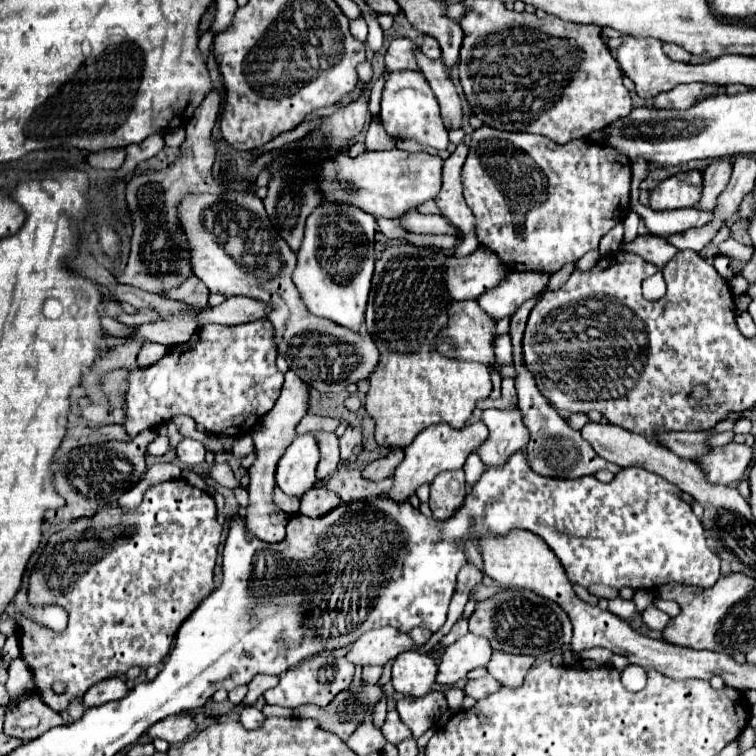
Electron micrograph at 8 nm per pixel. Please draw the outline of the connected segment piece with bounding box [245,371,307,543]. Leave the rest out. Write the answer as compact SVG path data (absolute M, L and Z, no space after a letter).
M289 371L285 375L285 383L283 383L283 389L281 389L281 395L279 395L275 407L251 431L257 459L249 467L251 483L247 487L249 505L245 507L245 527L249 533L253 533L255 537L259 537L261 541L267 541L267 543L277 543L277 541L285 539L285 525L287 525L289 517L285 511L281 511L273 503L273 489L277 487L275 485L275 467L277 467L277 461L281 459L281 453L285 453L285 445L289 445L289 441L293 441L295 425L301 421L301 417L305 413L307 413L307 385L293 371Z

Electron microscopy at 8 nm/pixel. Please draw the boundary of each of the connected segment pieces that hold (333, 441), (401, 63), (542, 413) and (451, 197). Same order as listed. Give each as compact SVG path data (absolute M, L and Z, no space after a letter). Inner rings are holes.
M315 431L317 441L319 441L319 449L321 449L321 461L317 467L317 479L325 479L329 473L333 473L339 465L339 443L337 443L337 435L335 433L321 433Z
M397 37L391 41L391 45L385 53L385 67L389 71L399 71L399 69L419 71L415 55L417 55L415 41L411 41L407 37Z
M537 297L533 301L525 301L525 305L521 305L521 309L517 309L517 313L511 317L511 331L509 331L509 337L513 341L513 365L515 365L515 371L517 371L515 388L518 407L522 414L523 422L530 433L530 440L526 448L526 452L529 453L529 464L537 474L547 475L547 477L553 475L553 477L569 479L569 477L593 475L593 473L600 470L609 470L613 474L617 474L621 471L621 467L607 461L601 461L601 457L597 457L597 453L593 453L593 449L589 449L589 443L585 443L581 433L571 429L563 421L563 417L559 417L557 410L547 403L547 399L537 389L534 375L525 369L525 363L523 363L523 357L521 357L523 355L521 341L523 341L523 331L525 331L529 311L533 309L535 303L537 303ZM525 403L529 403L531 409L525 407Z
M457 145L457 149L445 159L443 165L443 187L441 193L435 197L437 207L441 209L441 215L449 219L451 225L455 225L461 233L461 243L455 249L455 259L469 257L477 247L477 235L475 235L475 215L467 207L463 199L463 185L461 185L461 167L467 157L467 147Z

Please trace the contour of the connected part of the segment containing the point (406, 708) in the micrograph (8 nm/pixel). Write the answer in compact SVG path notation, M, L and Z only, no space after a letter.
M433 691L423 697L401 697L397 701L397 711L411 733L419 737L447 711L447 699L441 691Z

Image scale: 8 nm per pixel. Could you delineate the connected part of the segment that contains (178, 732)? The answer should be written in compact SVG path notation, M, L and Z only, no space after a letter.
M179 713L179 715L171 715L171 717L165 717L161 721L157 721L155 725L149 727L147 735L151 739L159 737L159 739L165 739L167 743L181 743L185 741L193 731L195 731L195 721L191 715L187 713Z

